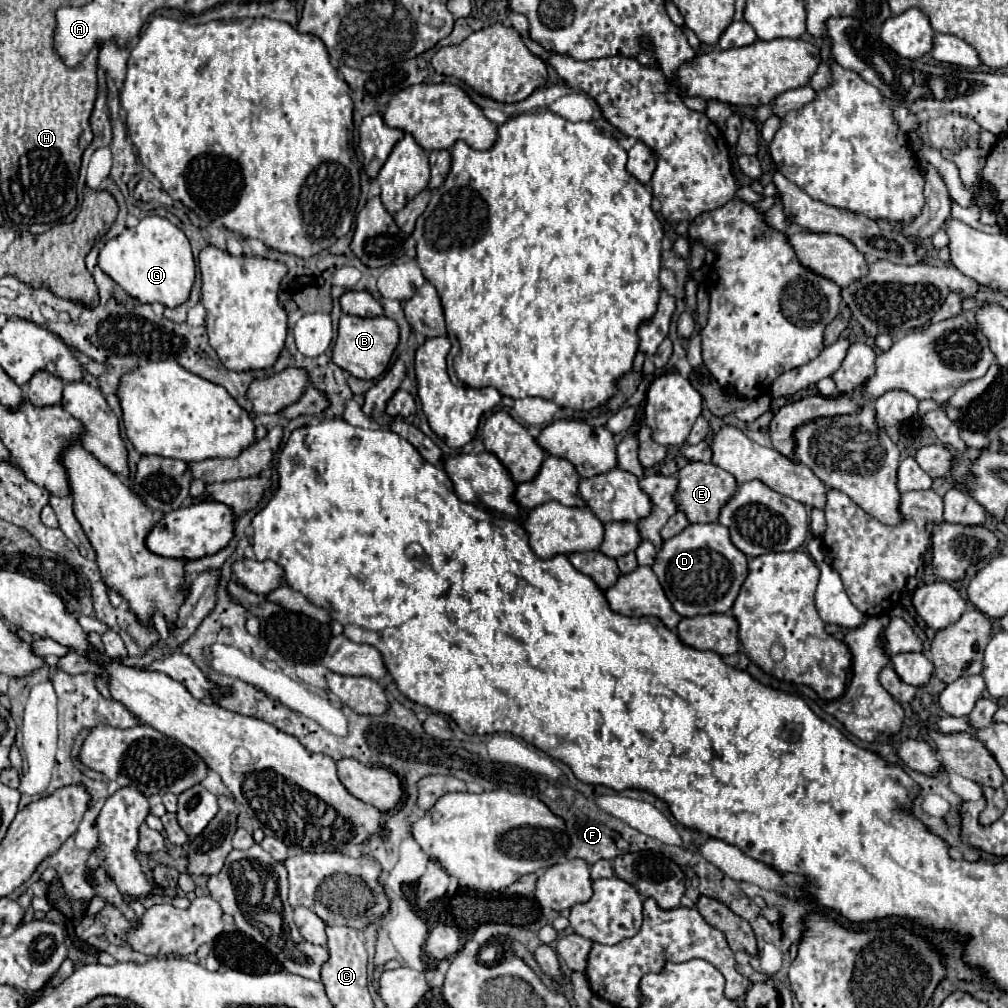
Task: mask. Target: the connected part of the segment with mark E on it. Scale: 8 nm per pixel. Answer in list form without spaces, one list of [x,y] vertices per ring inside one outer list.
[[[693,461],[693,463],[687,463],[679,471],[679,491],[677,491],[675,499],[677,499],[679,509],[685,511],[685,515],[689,515],[691,523],[713,523],[719,519],[721,509],[733,497],[737,487],[739,485],[737,485],[735,477],[731,473],[723,471],[721,467],[717,467],[715,463]]]

